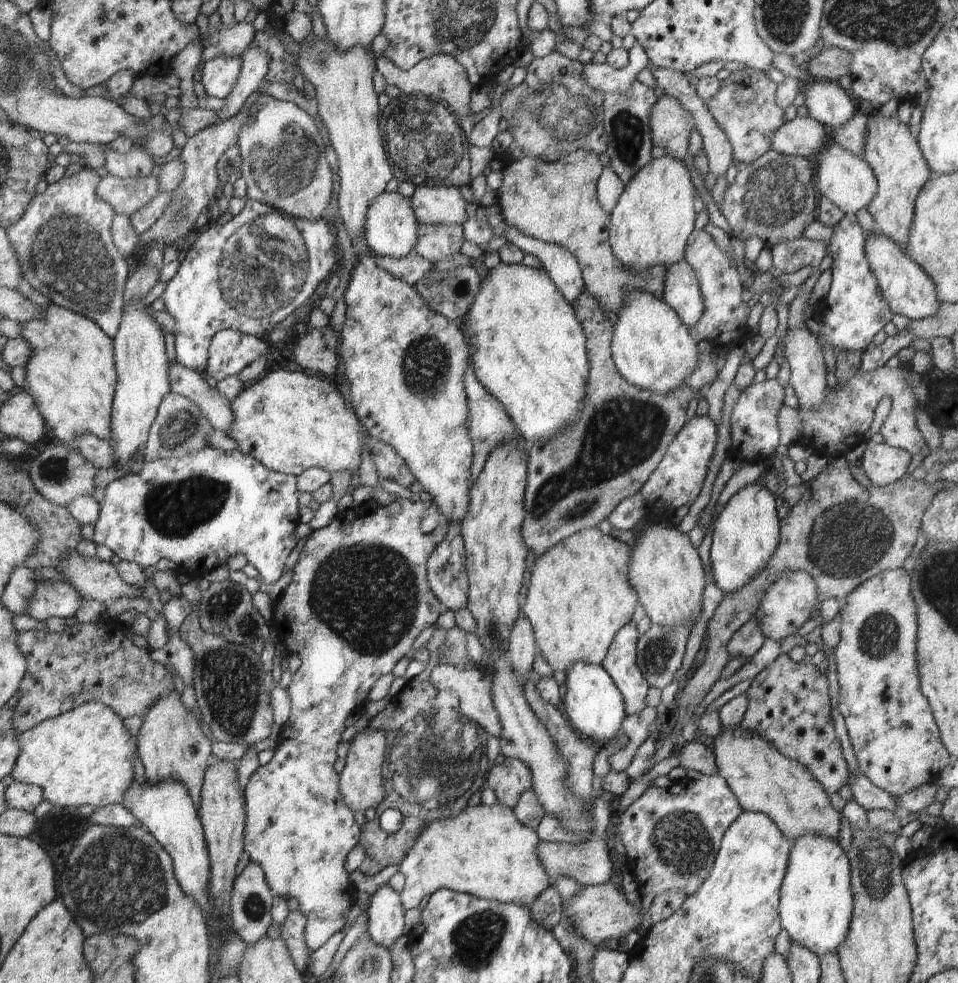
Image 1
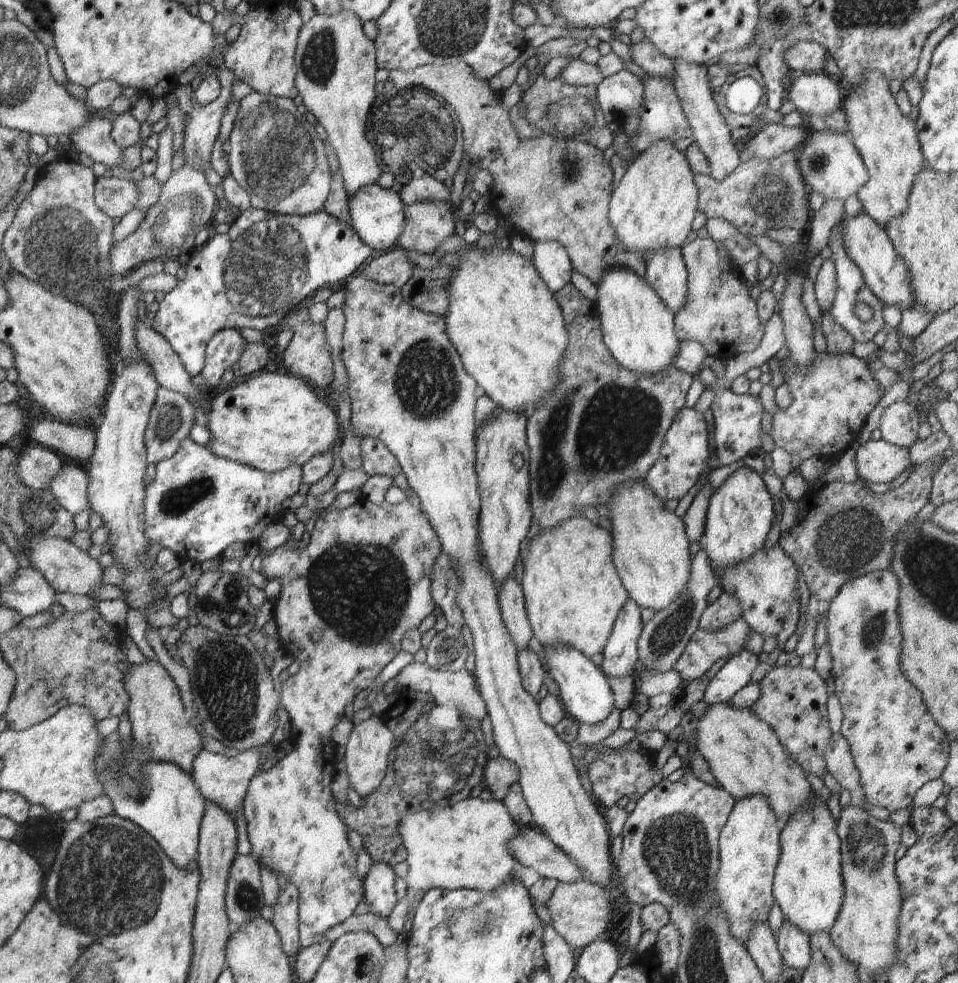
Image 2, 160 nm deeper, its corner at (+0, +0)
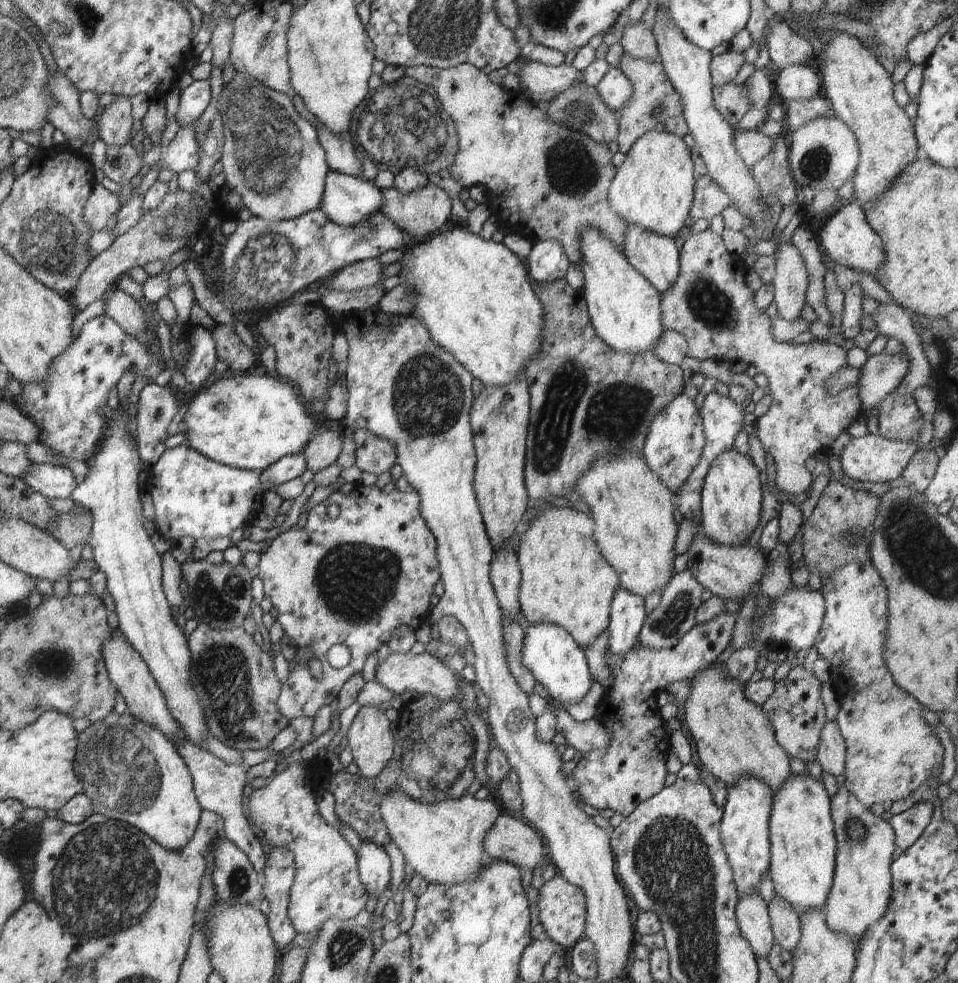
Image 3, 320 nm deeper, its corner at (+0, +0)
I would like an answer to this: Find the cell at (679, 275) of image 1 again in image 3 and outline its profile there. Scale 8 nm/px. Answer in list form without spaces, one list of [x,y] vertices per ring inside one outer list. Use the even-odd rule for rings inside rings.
[[[627,223],[623,254],[626,260],[662,294],[679,273],[679,252],[674,239]]]

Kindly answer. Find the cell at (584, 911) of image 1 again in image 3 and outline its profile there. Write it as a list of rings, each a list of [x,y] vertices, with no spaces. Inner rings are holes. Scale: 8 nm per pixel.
[[[560,874],[554,875],[538,890],[537,900],[534,902],[538,909],[538,918],[544,932],[556,944],[569,951],[580,939],[585,936],[586,907],[583,890],[564,880]]]

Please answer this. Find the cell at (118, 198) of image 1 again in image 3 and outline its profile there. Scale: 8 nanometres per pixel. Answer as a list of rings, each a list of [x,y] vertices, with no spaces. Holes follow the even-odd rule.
[[[94,184],[82,211],[82,218],[92,233],[105,230],[110,216],[119,211],[119,197],[112,193],[102,185]]]

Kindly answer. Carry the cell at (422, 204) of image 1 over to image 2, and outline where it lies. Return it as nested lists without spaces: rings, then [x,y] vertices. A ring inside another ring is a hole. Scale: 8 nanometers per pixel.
[[[414,170],[414,175],[399,191],[399,197],[404,205],[423,200],[437,200],[450,202],[450,191],[443,181],[435,179],[426,171]]]

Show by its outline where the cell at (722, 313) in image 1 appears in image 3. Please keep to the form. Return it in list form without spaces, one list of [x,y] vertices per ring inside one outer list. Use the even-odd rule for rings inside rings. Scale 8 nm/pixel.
[[[709,228],[699,233],[690,234],[679,252],[679,273],[668,290],[661,294],[661,321],[664,331],[676,331],[686,339],[687,356],[699,361],[707,358],[733,362],[741,361],[755,366],[758,373],[768,378],[772,395],[772,405],[768,412],[757,418],[757,436],[777,468],[775,487],[788,496],[809,491],[813,478],[804,470],[804,462],[814,456],[816,451],[826,451],[833,440],[848,428],[849,421],[856,419],[860,409],[857,386],[850,387],[837,395],[825,390],[823,382],[840,368],[848,367],[846,351],[842,347],[820,341],[810,340],[806,343],[783,343],[773,337],[772,320],[755,303],[755,293],[746,285],[745,261],[736,252],[728,252],[722,237]]]

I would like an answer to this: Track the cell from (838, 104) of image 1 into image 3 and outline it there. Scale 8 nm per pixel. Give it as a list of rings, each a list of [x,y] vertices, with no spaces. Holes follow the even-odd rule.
[[[809,64],[790,65],[776,70],[772,83],[774,90],[787,101],[803,101],[824,96],[818,72]]]

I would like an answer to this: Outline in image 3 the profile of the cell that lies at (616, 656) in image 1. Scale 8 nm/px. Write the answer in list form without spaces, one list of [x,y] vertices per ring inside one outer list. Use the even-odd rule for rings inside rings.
[[[620,584],[610,603],[607,650],[621,657],[626,655],[639,642],[646,615],[645,600]]]

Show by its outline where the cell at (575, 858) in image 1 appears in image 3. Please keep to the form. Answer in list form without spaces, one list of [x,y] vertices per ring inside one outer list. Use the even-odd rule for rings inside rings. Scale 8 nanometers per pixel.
[[[504,811],[494,821],[493,828],[490,827],[486,831],[483,847],[489,856],[496,861],[510,862],[520,869],[530,868],[532,870],[540,863],[548,863],[550,861],[546,844],[540,832],[520,816],[508,814]]]

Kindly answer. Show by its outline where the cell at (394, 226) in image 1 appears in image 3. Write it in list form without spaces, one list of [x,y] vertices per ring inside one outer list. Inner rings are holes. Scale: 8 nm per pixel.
[[[330,169],[326,173],[324,192],[319,208],[334,224],[351,227],[362,221],[372,220],[371,216],[380,211],[383,196],[373,181],[339,173]]]

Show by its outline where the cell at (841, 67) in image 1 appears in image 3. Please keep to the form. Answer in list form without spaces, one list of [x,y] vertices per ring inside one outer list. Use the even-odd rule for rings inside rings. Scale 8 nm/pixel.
[[[784,20],[774,22],[765,35],[770,63],[776,70],[790,65],[803,65],[806,60],[816,56],[810,43],[792,32]]]

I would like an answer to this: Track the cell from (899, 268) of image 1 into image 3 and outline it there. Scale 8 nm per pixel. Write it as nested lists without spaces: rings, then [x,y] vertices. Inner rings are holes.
[[[857,201],[850,202],[846,206],[839,206],[818,230],[818,238],[820,238],[822,246],[820,248],[825,258],[834,260],[837,265],[872,276],[883,265],[885,252],[880,237],[866,222],[864,208]]]

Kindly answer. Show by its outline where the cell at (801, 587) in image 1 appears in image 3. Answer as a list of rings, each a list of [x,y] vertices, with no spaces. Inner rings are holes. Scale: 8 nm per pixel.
[[[704,532],[694,536],[688,546],[687,570],[704,589],[710,590],[714,596],[743,602],[744,594],[748,594],[752,590],[752,586],[758,583],[760,588],[761,578],[768,565],[764,552],[759,546],[756,548],[741,545],[727,547],[712,542]]]

